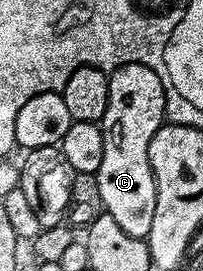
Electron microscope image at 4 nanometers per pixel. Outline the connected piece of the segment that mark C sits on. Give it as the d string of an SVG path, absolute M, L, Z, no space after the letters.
M124 63L114 68L110 72L107 84L109 85L109 105L105 105L105 113L101 120L103 136L105 137L105 157L101 157L101 169L97 172L99 188L101 189L101 201L103 202L104 212L111 215L113 221L117 221L117 225L121 225L121 229L125 229L125 233L129 233L129 237L146 240L149 225L153 225L153 209L155 208L155 178L153 177L153 169L149 165L149 141L153 141L153 133L157 133L157 129L163 126L165 122L167 114L165 89L161 85L161 77L157 77L157 73L153 73L153 69L149 69L149 65L141 65L140 63Z

